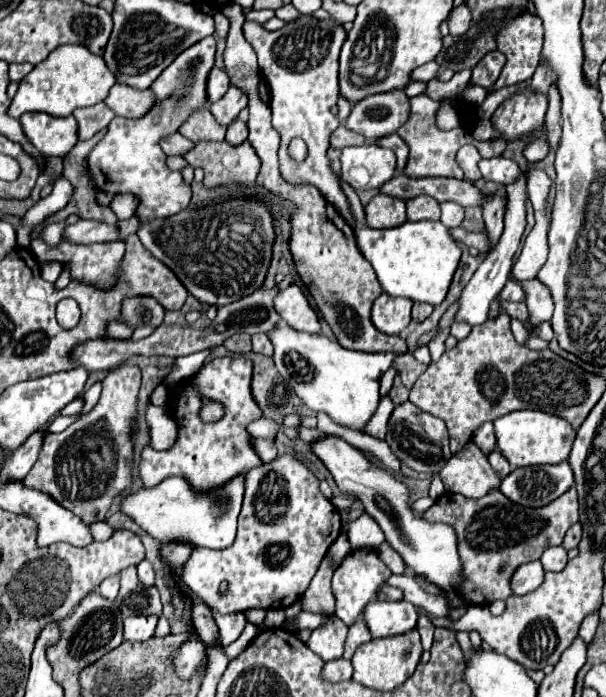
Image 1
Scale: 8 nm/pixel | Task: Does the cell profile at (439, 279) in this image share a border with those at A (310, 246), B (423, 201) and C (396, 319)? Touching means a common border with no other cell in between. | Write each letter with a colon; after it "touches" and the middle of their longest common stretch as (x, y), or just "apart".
A: touches (366, 259)
B: touches (422, 220)
C: touches (397, 296)

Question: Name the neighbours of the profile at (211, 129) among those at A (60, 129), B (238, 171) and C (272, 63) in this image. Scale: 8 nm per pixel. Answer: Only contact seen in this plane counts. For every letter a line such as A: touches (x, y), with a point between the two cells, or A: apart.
A: apart
B: touches (209, 141)
C: apart

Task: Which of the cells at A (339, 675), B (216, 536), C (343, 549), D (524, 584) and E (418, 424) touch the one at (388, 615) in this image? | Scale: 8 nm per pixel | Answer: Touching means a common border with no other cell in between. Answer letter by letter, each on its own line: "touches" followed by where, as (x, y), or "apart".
A: apart
B: apart
C: apart
D: apart
E: apart

